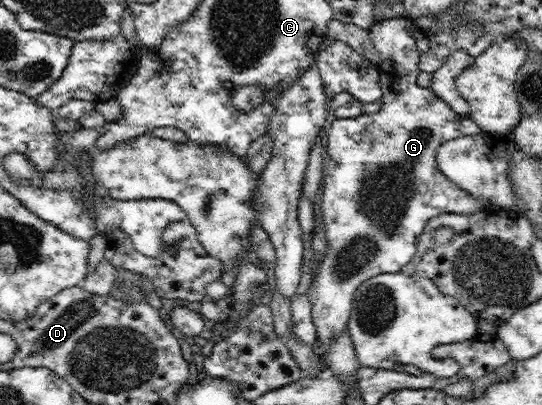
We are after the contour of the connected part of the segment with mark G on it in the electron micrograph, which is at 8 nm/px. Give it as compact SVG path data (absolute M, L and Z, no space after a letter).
M406 16L396 17L376 22L369 29L371 41L381 57L378 70L381 73L382 109L358 120L336 119L328 132L321 210L329 247L307 292L312 298L312 317L318 337L316 354L320 370L326 366L327 343L347 328L354 293L363 281L375 275L402 271L402 267L415 257L418 236L433 217L449 213L476 213L489 207L485 201L474 199L467 191L447 179L438 167L437 150L445 142L462 135L478 135L482 130L468 115L453 111L430 87L424 88L416 84L416 77L420 73L420 50L409 22Z

